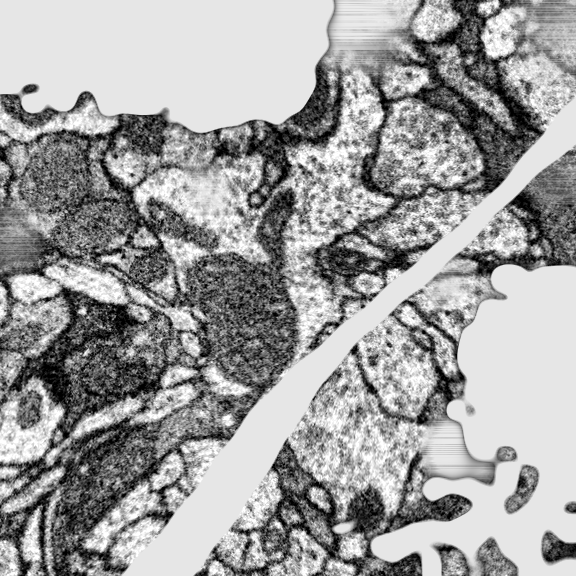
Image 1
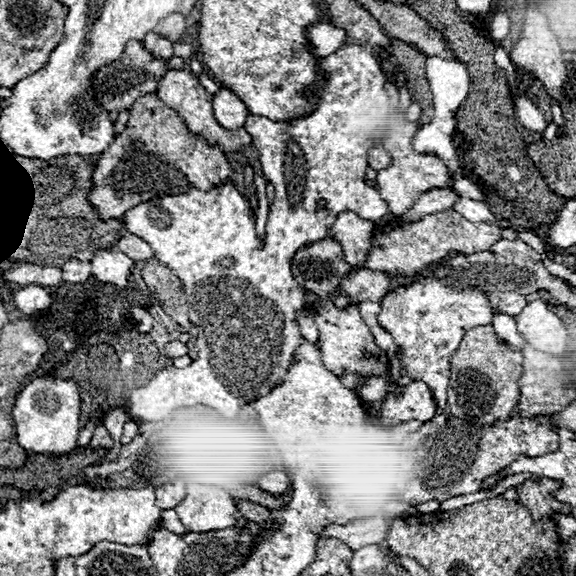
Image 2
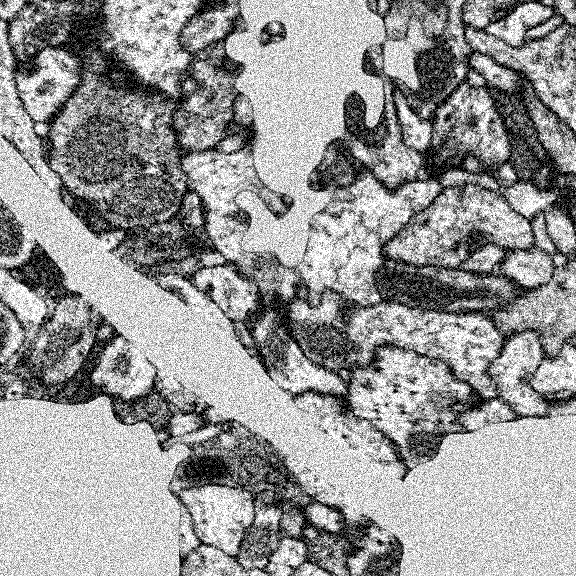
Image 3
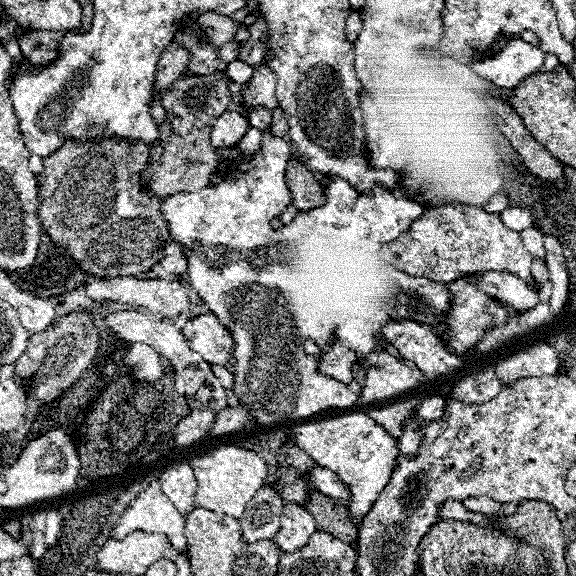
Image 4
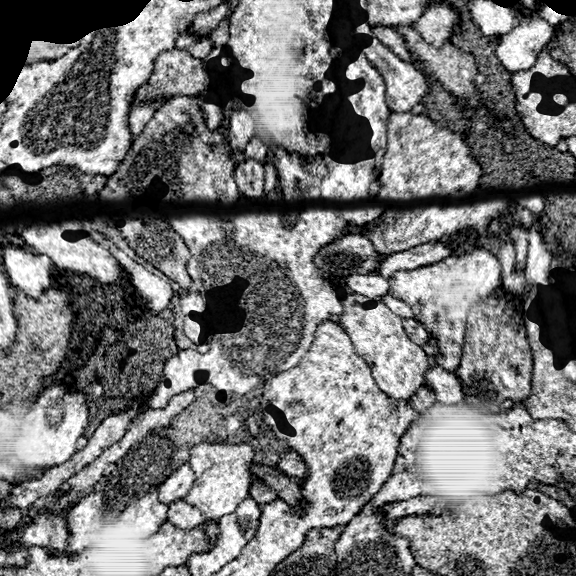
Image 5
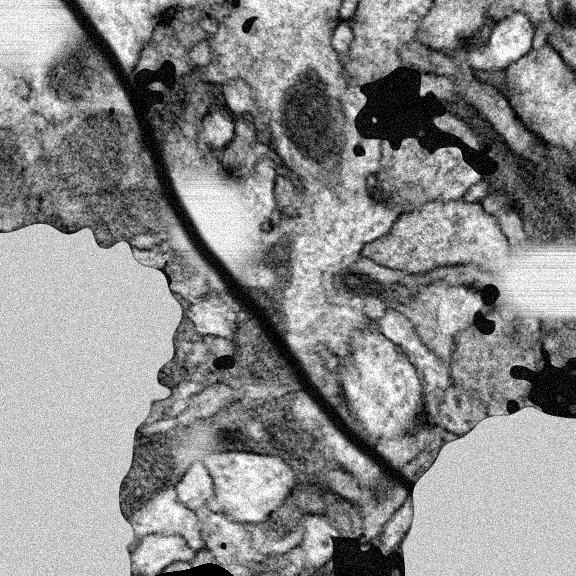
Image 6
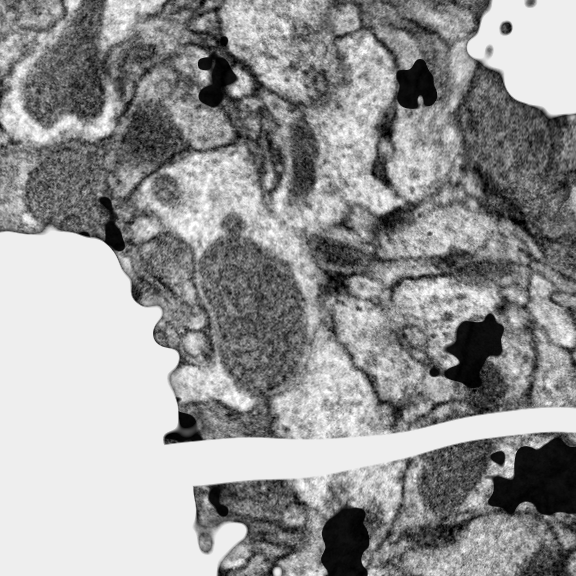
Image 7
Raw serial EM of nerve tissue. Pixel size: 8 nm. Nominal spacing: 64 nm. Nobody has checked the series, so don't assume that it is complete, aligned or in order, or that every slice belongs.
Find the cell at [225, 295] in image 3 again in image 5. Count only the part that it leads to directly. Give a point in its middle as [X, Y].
[192, 305]

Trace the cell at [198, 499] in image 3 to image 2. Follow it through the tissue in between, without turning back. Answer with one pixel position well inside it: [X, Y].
[205, 508]

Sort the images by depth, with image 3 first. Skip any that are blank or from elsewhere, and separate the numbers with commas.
3, 4, 6, 1, 5, 7, 2

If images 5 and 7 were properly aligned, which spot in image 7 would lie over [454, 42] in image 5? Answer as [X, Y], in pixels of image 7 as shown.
[457, 0]

